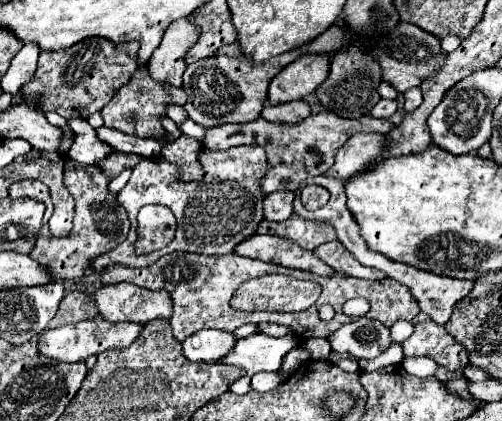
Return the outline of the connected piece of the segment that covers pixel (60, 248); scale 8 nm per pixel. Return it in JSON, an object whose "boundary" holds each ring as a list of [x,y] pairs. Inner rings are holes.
{"boundary":[[[65,158],[65,186],[75,198],[75,220],[73,220],[73,230],[65,238],[55,238],[51,234],[43,234],[43,230],[37,236],[37,244],[31,252],[31,258],[37,260],[39,264],[47,266],[53,272],[55,280],[77,280],[85,274],[85,270],[91,266],[91,258],[97,258],[105,252],[111,252],[115,246],[127,238],[129,232],[129,218],[123,206],[117,202],[117,194],[109,192],[109,182],[97,166],[83,166],[77,164],[71,158]],[[97,218],[97,222],[95,222]],[[99,224],[105,224],[105,232],[101,230]]]}

